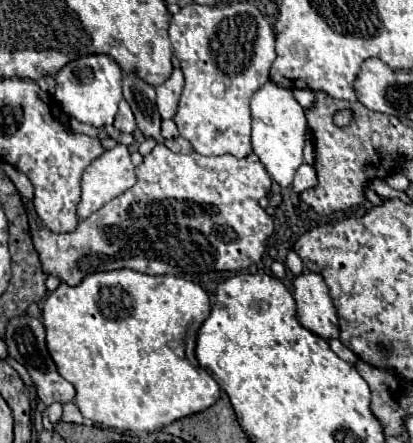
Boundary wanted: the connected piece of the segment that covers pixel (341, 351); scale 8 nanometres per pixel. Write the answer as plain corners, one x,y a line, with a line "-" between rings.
329,338
329,346
331,346
331,350
333,350
339,358
343,358
343,360
345,360
345,362
349,362
349,364
355,364
357,356
355,356
347,346
343,346
337,338

